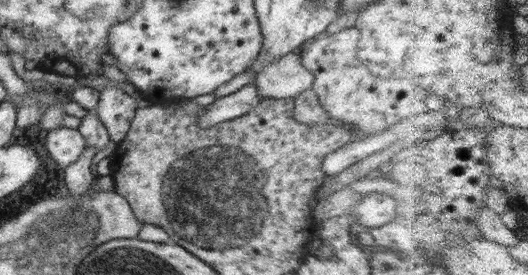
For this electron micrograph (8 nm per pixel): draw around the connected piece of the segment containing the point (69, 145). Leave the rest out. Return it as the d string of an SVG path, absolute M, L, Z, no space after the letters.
M58 127L48 131L46 150L61 166L68 166L84 152L87 142L78 129Z

